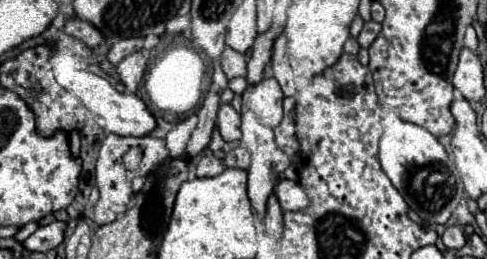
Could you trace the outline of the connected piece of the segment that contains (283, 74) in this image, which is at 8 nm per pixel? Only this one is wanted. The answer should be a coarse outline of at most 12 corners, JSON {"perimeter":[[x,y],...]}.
{"perimeter":[[286,36],[274,40],[270,64],[284,96],[296,92]]}

